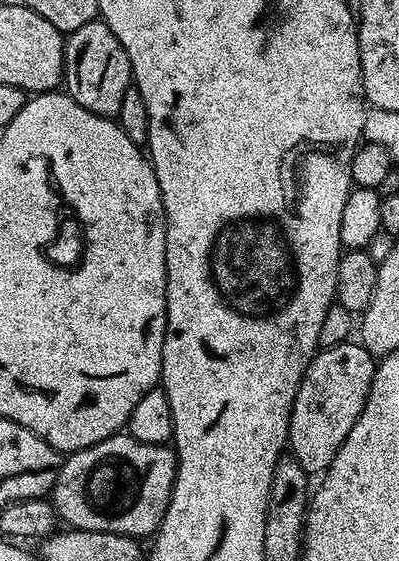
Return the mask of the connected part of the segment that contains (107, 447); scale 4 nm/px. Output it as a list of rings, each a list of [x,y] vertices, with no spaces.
[[[116,435],[106,437],[104,441],[98,441],[96,445],[91,445],[87,449],[78,449],[76,453],[70,454],[62,462],[62,469],[59,477],[55,481],[53,488],[53,504],[58,512],[58,516],[72,529],[88,529],[89,531],[97,531],[98,533],[124,533],[126,537],[134,537],[143,539],[143,536],[154,534],[159,524],[163,522],[163,516],[167,510],[167,505],[171,501],[171,492],[175,486],[175,466],[177,458],[167,445],[150,445],[149,443],[141,443],[136,437],[130,435]]]

